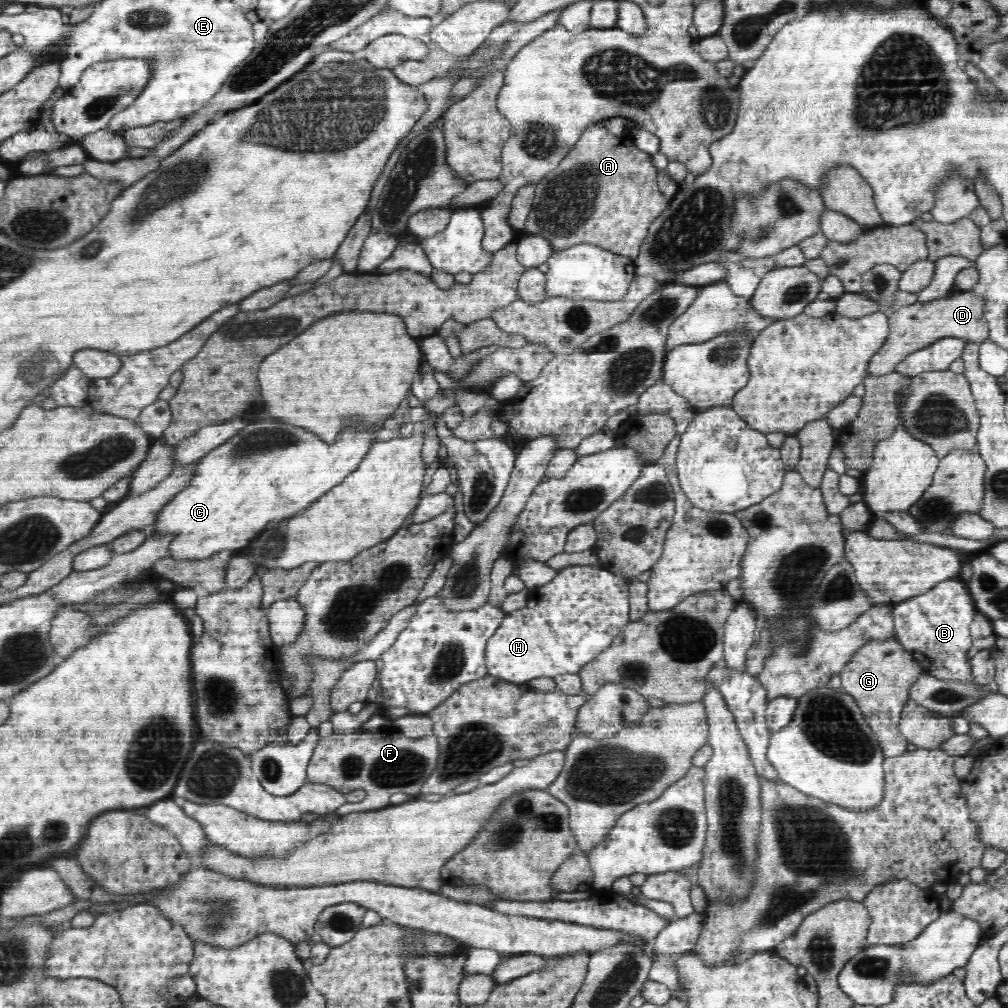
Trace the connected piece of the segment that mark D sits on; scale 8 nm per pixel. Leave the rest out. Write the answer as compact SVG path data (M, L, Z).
M957 290L950 297L927 304L916 302L904 306L889 318L889 335L882 348L868 364L868 373L873 376L884 376L895 372L896 364L900 364L906 356L917 350L926 348L938 339L956 337L974 343L982 343L988 339L988 323L984 316L986 301L976 297L971 291Z

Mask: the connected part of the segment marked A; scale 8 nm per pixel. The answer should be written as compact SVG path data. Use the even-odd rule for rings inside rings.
M608 119L602 122L604 124L590 124L560 164L537 182L524 230L528 235L542 236L550 241L554 253L588 244L634 260L640 254L640 246L648 236L650 224L662 210L668 208L669 201L658 187L658 170L652 163L651 154L636 148L632 136L610 134L606 127Z

